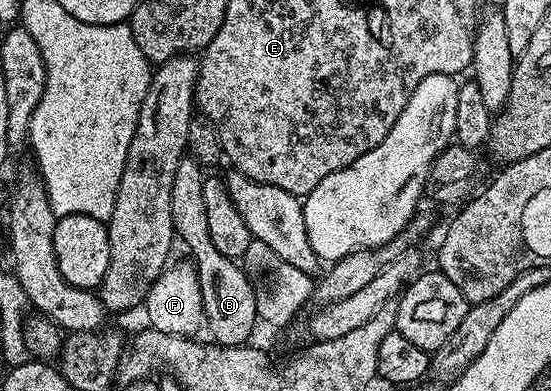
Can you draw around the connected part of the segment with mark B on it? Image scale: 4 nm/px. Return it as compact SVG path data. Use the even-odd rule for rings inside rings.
M186 154L179 162L179 167L175 170L175 177L171 188L171 218L174 235L178 237L191 250L192 263L197 270L198 282L201 286L202 306L204 307L204 323L206 331L210 332L210 339L221 347L235 348L246 345L254 330L255 324L259 322L257 297L252 282L241 268L238 261L227 258L220 254L208 233L207 206L204 205L205 172L203 166L198 163L193 156Z

